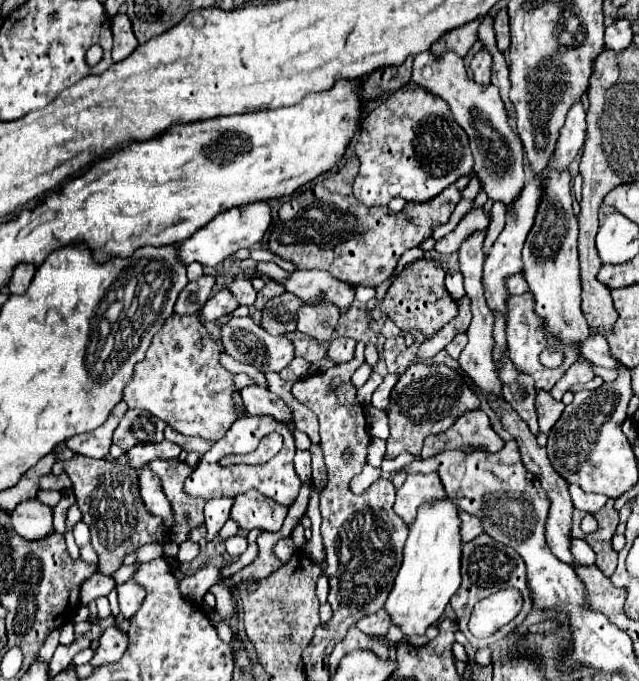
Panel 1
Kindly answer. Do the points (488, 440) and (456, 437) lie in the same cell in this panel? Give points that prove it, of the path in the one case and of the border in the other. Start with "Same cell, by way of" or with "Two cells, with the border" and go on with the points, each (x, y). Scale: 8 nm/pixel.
Same cell, by way of (465, 441)

